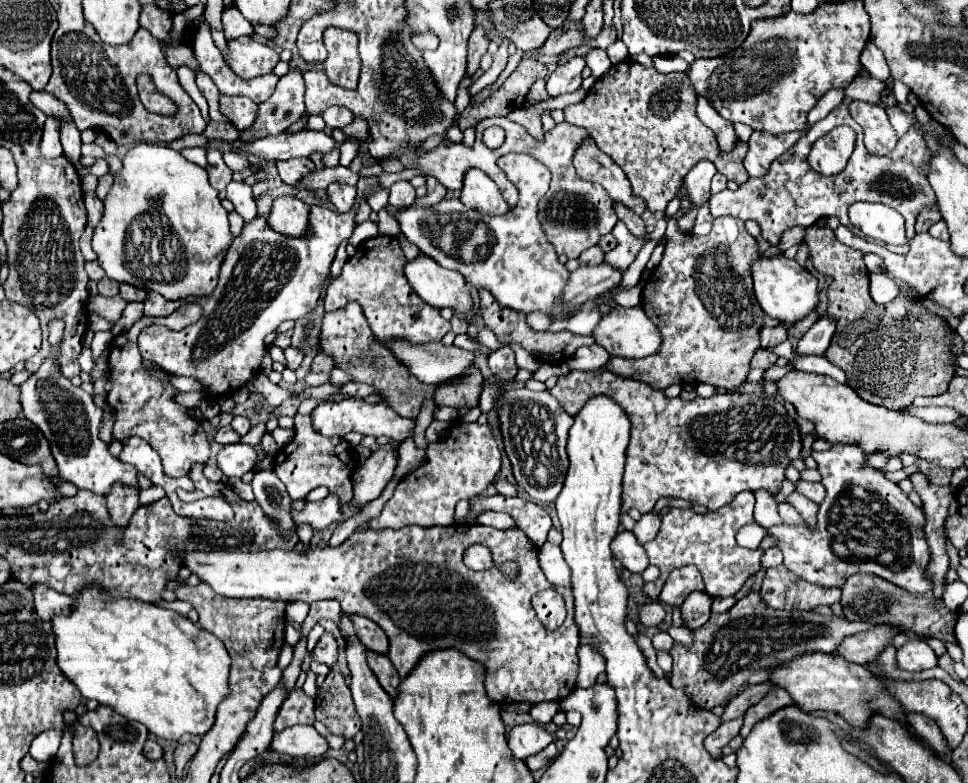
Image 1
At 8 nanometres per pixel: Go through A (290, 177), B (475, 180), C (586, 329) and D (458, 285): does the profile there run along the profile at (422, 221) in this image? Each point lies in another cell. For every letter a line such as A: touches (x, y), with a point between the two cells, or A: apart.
A: apart
B: touches (480, 210)
C: touches (571, 317)
D: touches (447, 268)

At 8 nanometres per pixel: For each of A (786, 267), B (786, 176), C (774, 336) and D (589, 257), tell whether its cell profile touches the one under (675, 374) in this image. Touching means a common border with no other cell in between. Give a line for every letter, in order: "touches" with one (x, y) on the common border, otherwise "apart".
A: touches (753, 289)
B: touches (731, 216)
C: touches (759, 337)
D: apart

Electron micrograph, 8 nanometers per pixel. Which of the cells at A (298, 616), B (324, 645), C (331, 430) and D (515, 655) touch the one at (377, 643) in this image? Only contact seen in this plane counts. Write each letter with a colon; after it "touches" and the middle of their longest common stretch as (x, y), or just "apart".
A: apart
B: apart
C: apart
D: touches (377, 624)

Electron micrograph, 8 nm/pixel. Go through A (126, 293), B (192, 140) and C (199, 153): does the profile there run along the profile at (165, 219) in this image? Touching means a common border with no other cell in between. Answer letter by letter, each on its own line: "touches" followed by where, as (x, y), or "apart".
A: touches (133, 285)
B: touches (173, 148)
C: touches (191, 161)

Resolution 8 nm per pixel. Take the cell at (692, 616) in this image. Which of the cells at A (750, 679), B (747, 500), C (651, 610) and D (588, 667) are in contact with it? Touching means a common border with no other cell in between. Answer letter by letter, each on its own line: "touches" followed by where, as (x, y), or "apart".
A: touches (705, 623)
B: touches (708, 593)
C: apart
D: apart

